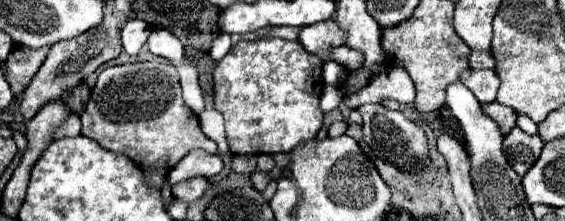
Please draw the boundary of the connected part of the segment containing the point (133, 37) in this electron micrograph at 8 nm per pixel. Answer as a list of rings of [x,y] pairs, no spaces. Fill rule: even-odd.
[[[132,19],[122,29],[122,47],[128,55],[136,55],[150,35],[150,25],[142,19]]]

